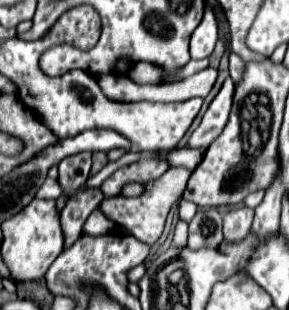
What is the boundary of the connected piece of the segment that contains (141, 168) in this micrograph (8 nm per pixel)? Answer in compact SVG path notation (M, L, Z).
M145 157L137 163L131 163L127 167L117 169L103 185L101 191L105 193L105 197L115 197L121 195L121 189L127 183L137 183L137 181L155 181L159 179L165 171L169 169L169 165L165 161L153 159L153 157Z

